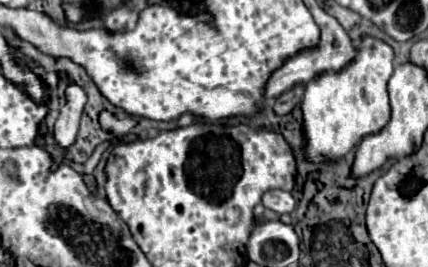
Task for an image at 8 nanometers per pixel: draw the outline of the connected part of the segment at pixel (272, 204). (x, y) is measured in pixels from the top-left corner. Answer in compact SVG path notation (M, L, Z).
M270 189L264 193L262 197L262 205L266 209L272 209L276 211L278 215L284 215L284 213L290 213L294 209L294 199L288 191L282 191L282 189Z

